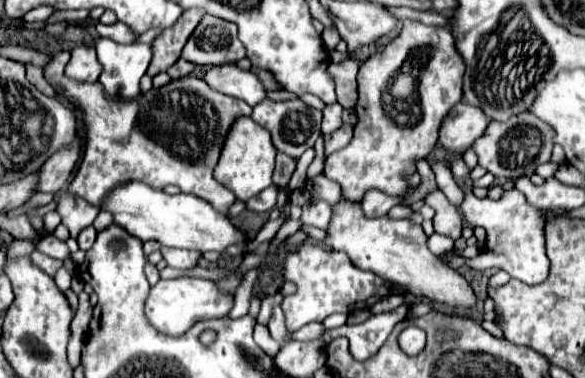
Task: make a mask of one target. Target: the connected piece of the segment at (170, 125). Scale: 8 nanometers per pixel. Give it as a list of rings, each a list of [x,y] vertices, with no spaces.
[[[67,51],[53,54],[43,66],[43,76],[57,94],[63,94],[65,100],[81,112],[85,128],[83,160],[69,184],[71,194],[77,194],[89,204],[101,208],[105,192],[129,180],[145,182],[157,190],[175,184],[181,192],[199,196],[219,212],[227,212],[235,202],[235,196],[213,178],[213,168],[235,118],[251,114],[249,104],[209,88],[197,76],[171,80],[159,90],[151,88],[137,96],[137,100],[109,100],[101,94],[103,88],[99,82],[81,84],[63,74],[70,58]]]

